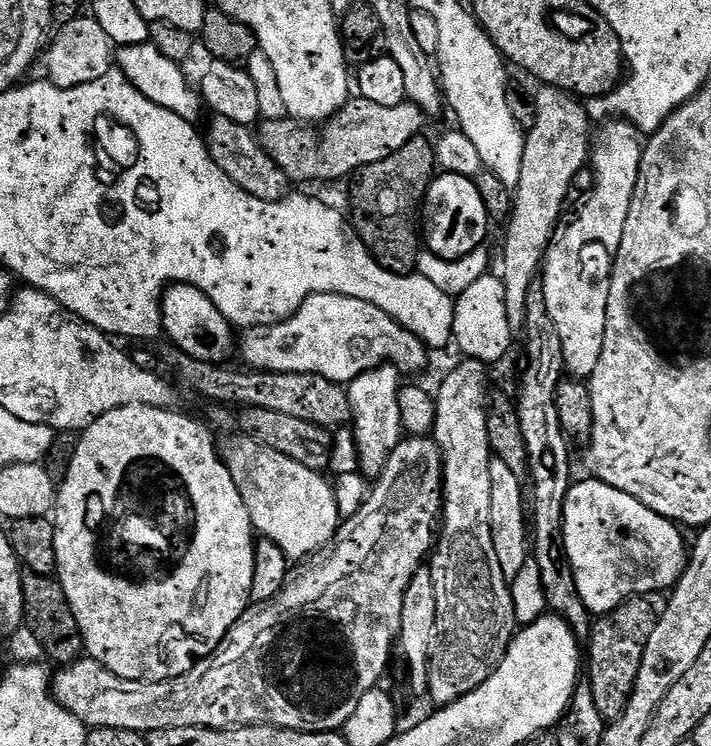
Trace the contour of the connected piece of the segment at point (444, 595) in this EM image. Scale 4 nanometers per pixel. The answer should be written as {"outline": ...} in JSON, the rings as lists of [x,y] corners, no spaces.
{"outline":[[[469,358],[461,359],[461,364],[445,378],[440,384],[440,393],[435,393],[436,401],[436,427],[434,429],[434,439],[436,445],[440,447],[440,453],[444,459],[444,511],[442,513],[442,523],[438,528],[438,539],[434,544],[434,551],[430,556],[430,567],[432,570],[432,581],[434,582],[434,606],[436,607],[436,631],[430,642],[430,654],[428,655],[428,696],[433,700],[433,705],[443,706],[450,704],[459,696],[464,696],[485,676],[493,667],[498,654],[503,653],[509,642],[512,641],[514,633],[517,631],[516,615],[514,614],[514,602],[512,601],[512,589],[510,580],[504,576],[502,566],[499,565],[498,557],[494,552],[494,543],[490,530],[490,462],[493,458],[492,447],[488,441],[488,431],[486,430],[486,418],[488,409],[486,407],[490,399],[490,387],[488,388],[488,376],[486,365],[480,360]]]}

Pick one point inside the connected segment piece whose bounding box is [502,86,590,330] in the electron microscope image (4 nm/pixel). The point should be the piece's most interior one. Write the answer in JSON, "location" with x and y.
{"location":[558,145]}

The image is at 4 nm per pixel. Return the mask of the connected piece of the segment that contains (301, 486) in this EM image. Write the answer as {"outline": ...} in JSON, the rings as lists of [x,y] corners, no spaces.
{"outline":[[[235,435],[222,440],[218,451],[234,478],[234,486],[238,486],[238,494],[242,494],[253,529],[278,545],[289,561],[300,562],[319,552],[342,523],[333,485],[324,481],[319,471],[307,469],[254,437]]]}

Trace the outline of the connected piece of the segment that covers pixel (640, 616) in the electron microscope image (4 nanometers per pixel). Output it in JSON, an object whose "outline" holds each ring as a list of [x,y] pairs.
{"outline":[[[640,594],[629,597],[629,600],[628,597],[621,599],[619,606],[612,611],[597,615],[590,624],[592,633],[588,636],[588,648],[586,644],[586,690],[592,696],[591,707],[604,718],[609,718],[616,711],[619,713],[625,707],[640,666],[644,643],[656,623],[657,613],[652,612],[650,601],[643,600],[645,597]]]}

